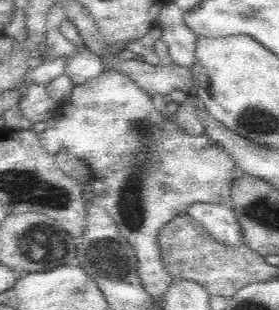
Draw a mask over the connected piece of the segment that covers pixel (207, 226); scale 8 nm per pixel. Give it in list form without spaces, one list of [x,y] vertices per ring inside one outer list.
[[[193,203],[187,211],[217,242],[229,246],[243,244],[243,232],[232,208],[221,204]]]

